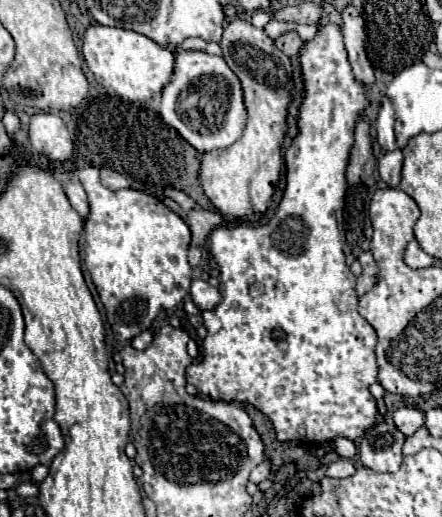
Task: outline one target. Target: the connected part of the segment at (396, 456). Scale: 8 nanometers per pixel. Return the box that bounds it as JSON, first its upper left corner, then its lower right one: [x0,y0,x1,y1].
[358,421,406,473]

